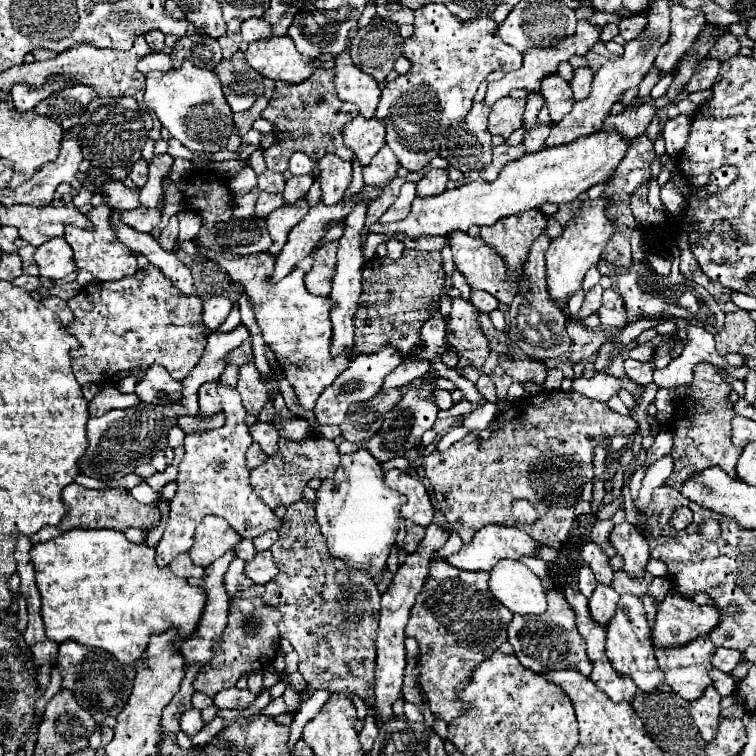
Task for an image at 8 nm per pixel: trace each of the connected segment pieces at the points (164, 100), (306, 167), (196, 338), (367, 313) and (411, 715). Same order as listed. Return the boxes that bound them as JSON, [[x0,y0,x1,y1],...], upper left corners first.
[[144,62,232,154],[290,154,316,176],[68,264,206,384],[354,249,446,356],[404,702,424,723]]

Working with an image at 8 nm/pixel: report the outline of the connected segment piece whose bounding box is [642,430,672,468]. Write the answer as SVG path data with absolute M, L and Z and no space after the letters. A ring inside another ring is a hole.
M660 430L660 434L656 436L656 440L654 440L652 448L648 450L646 460L644 460L644 464L642 464L642 466L644 466L644 468L652 466L658 458L662 458L662 456L670 454L670 450L672 450L672 432L670 432L670 430Z

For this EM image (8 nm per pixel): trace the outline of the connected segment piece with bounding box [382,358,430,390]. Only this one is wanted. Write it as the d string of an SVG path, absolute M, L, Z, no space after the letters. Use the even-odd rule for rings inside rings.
M404 360L398 368L394 368L386 378L384 378L384 384L382 384L382 390L388 390L388 388L400 388L404 384L410 384L412 380L420 378L426 374L428 370L428 360Z

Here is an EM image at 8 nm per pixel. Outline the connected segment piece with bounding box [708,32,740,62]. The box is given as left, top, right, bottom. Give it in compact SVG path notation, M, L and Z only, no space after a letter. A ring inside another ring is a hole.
M726 32L724 36L720 36L720 40L716 40L716 46L712 48L712 52L710 52L708 56L710 56L710 58L718 58L720 62L724 62L724 60L736 56L738 50L740 50L738 38Z

